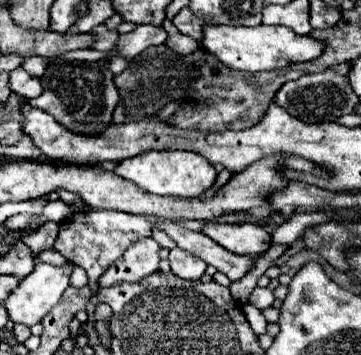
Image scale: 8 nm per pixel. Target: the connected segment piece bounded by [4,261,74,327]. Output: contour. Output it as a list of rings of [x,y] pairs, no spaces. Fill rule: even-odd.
[[[38,261],[36,267],[34,267],[34,271],[20,281],[20,285],[14,289],[14,293],[12,293],[12,295],[8,297],[8,301],[4,303],[6,309],[8,309],[8,317],[10,317],[14,323],[22,323],[22,325],[26,325],[26,327],[32,327],[32,325],[40,323],[40,321],[60,303],[60,297],[62,297],[64,289],[70,287],[72,269],[74,269],[74,265],[72,265],[70,261],[64,263],[64,265],[60,265],[60,267]]]

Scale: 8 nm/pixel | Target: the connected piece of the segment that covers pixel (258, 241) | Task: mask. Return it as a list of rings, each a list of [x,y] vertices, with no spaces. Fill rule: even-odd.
[[[208,221],[202,227],[202,233],[236,255],[260,255],[270,245],[270,235],[262,227],[252,223],[228,225],[218,221]]]

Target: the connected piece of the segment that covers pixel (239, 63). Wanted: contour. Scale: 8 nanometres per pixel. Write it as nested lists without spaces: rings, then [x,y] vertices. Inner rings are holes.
[[[204,25],[204,37],[200,41],[204,51],[218,57],[224,65],[236,69],[236,71],[272,71],[280,69],[292,63],[312,61],[316,59],[324,45],[320,41],[314,41],[312,37],[296,35],[288,27],[270,27],[270,25],[258,25],[258,27],[232,27],[232,25]]]

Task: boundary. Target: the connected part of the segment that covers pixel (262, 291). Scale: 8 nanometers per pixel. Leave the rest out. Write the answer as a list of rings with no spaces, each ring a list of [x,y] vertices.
[[[256,287],[252,293],[250,293],[250,299],[248,299],[252,305],[256,305],[258,309],[266,309],[274,303],[274,293],[272,289],[268,287]]]

